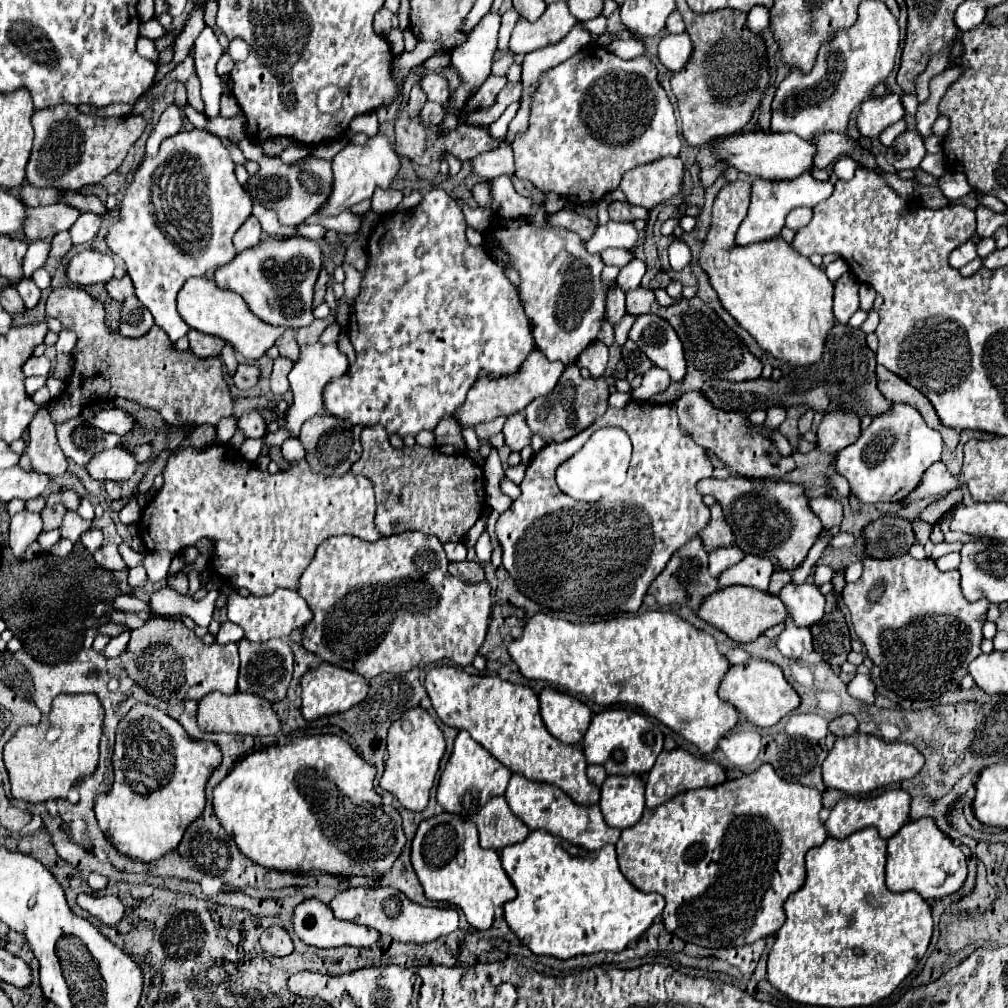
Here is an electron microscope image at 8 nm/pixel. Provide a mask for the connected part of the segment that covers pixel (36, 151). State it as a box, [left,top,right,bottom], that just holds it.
[26,104,146,190]

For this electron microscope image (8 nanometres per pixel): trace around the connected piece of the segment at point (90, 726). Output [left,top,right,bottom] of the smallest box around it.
[4,694,104,804]

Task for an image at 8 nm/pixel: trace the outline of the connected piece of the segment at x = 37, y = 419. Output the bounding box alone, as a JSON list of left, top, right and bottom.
[26,410,66,478]

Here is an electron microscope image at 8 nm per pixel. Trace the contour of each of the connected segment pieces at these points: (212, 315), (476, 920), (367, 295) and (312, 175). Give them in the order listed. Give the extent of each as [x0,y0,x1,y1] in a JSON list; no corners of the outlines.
[[178,276,286,360],[412,812,516,930],[322,188,534,438],[244,156,332,226]]

